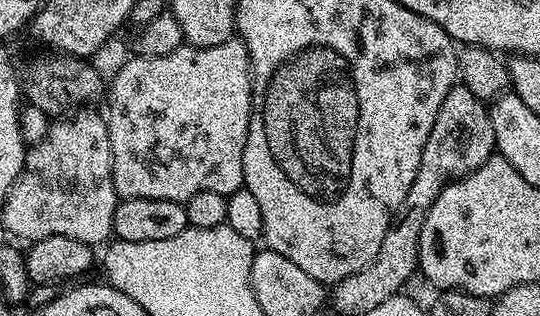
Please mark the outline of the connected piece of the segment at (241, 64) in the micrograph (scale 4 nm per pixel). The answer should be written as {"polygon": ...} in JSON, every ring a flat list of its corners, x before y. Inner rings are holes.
{"polygon":[[240,38,223,42,219,46,210,48,195,48,182,46,176,48,171,54,162,56,134,55,134,60,129,60,113,76,113,81,108,81,107,96,109,92,109,112,107,123,109,125,109,141,113,151,113,185,121,200,131,198,151,198,152,200,166,200,176,204,184,204,195,194,203,190,215,190,215,194,231,195,235,190,243,187,245,175,243,174,243,146,247,142,247,130,253,113,253,71,249,65,247,46]]}

